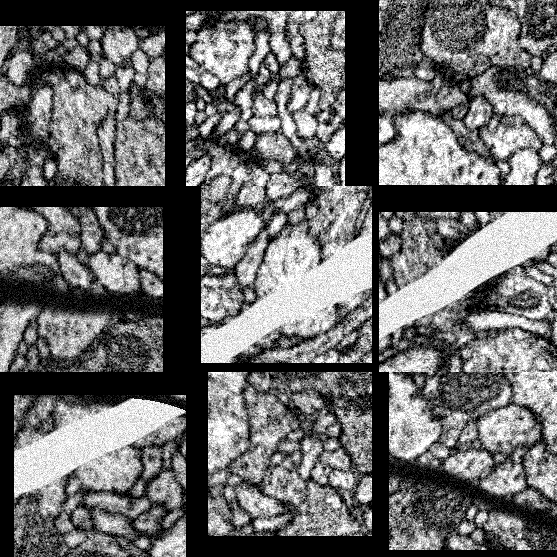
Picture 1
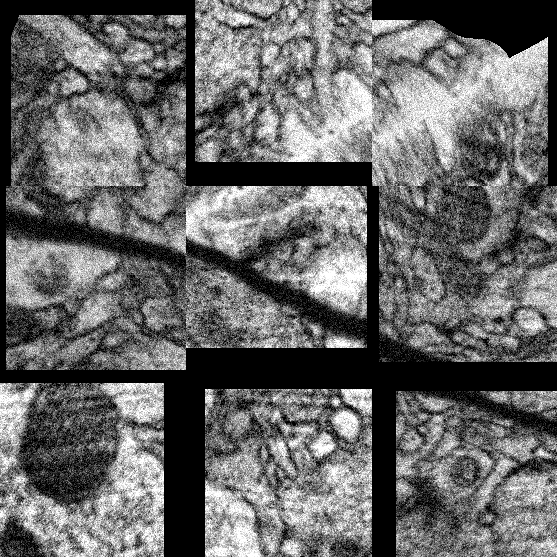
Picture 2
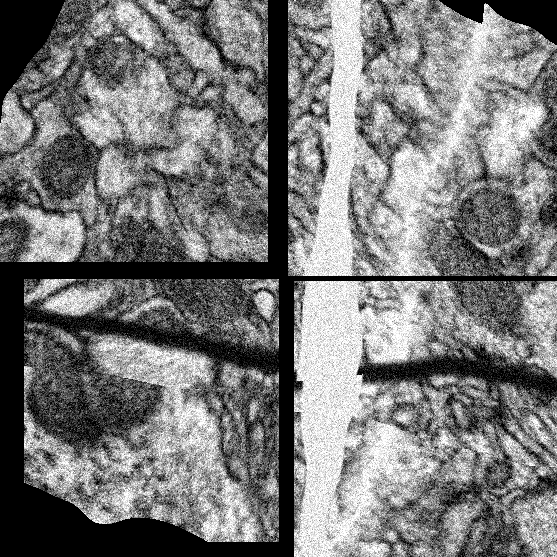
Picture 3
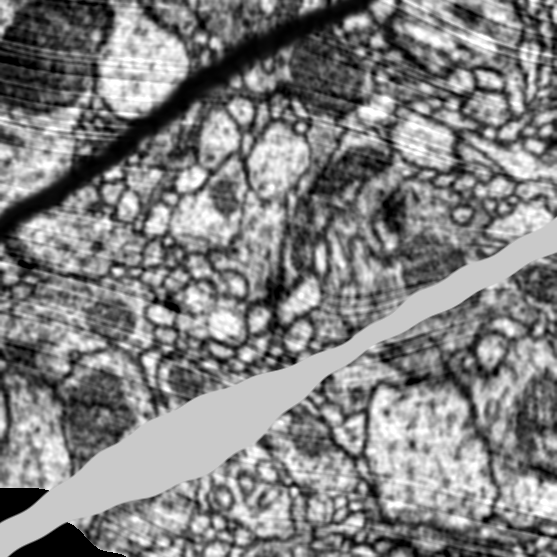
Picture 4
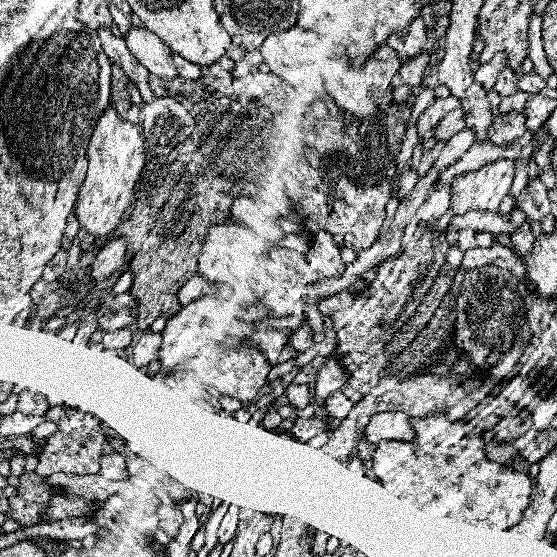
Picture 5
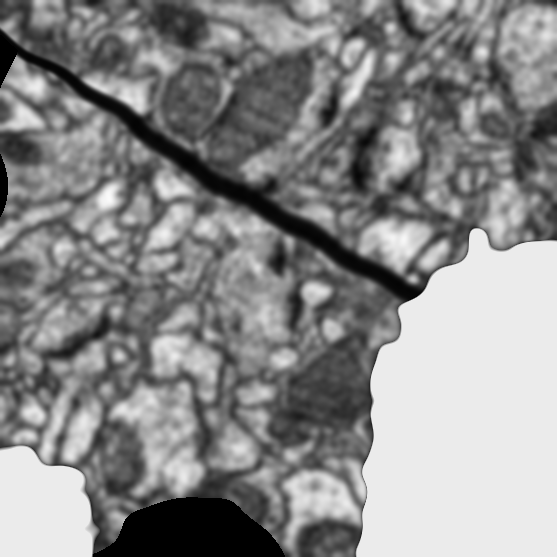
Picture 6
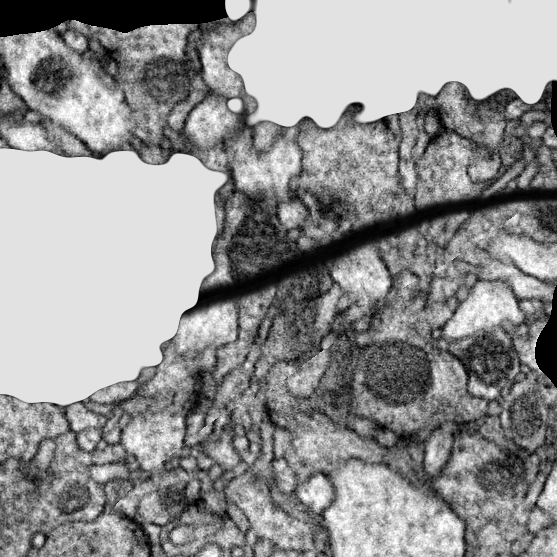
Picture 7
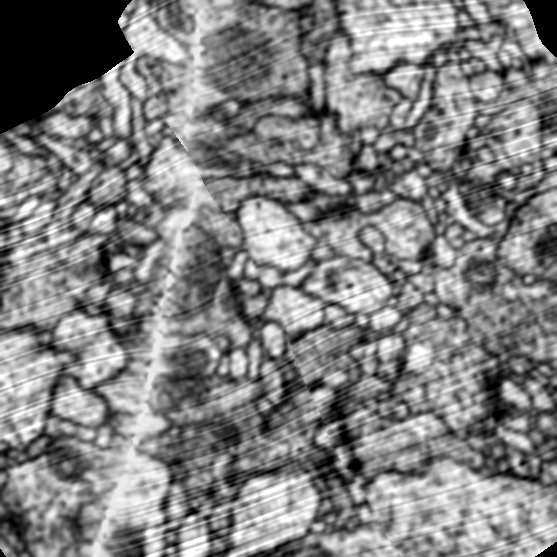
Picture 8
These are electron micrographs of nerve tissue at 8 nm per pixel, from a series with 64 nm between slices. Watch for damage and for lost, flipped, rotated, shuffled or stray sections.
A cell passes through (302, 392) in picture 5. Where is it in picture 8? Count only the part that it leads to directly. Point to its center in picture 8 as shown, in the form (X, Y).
(410, 183)

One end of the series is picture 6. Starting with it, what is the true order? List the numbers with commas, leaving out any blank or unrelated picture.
6, 3, 5, 1, 2, 7, 8, 4

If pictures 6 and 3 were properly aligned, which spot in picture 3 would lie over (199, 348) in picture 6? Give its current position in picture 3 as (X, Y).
(200, 159)

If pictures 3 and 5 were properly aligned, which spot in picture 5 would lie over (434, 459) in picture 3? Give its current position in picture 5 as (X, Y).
(99, 469)

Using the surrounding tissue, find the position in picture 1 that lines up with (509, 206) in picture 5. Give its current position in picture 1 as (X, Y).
(135, 499)

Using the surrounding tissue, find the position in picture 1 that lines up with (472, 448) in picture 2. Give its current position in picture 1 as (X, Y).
(549, 296)

